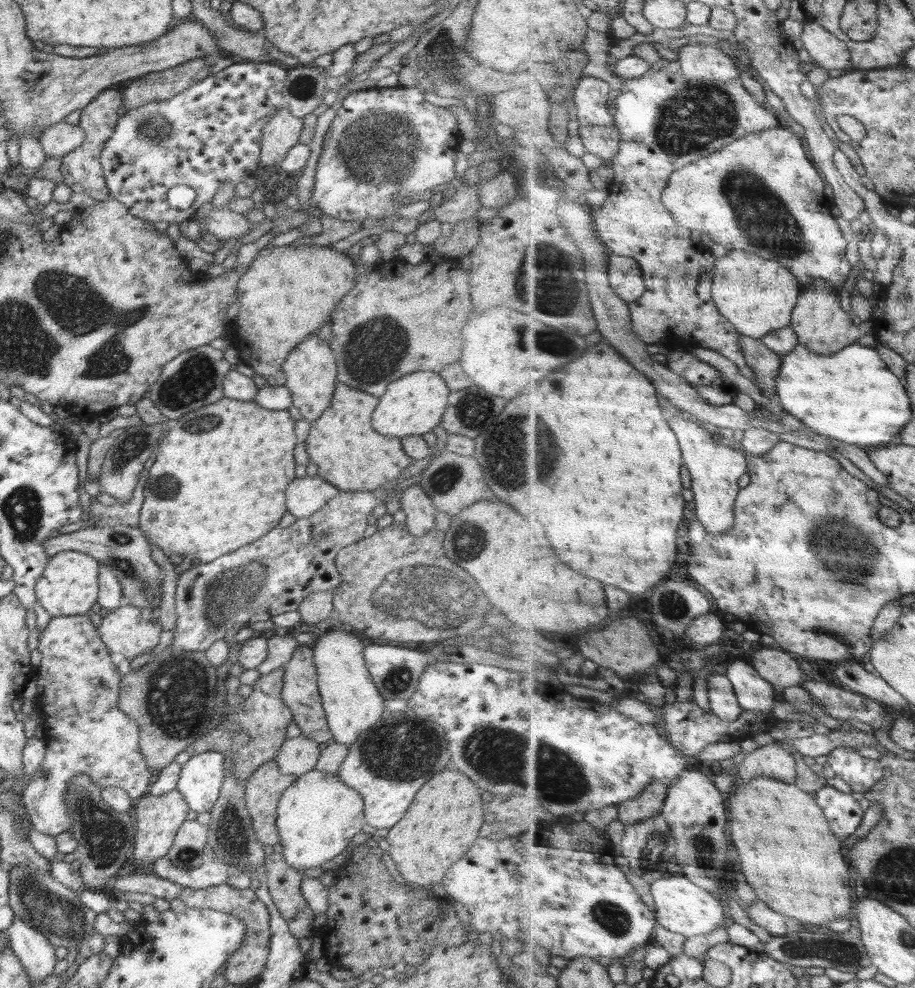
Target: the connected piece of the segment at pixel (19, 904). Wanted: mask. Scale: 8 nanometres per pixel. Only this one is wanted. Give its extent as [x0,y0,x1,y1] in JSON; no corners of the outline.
[9,866,109,957]

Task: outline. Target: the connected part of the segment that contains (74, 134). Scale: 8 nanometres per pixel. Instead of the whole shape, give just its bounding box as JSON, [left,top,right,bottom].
[39,121,85,157]

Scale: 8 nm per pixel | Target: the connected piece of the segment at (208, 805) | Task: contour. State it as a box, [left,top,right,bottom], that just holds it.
[176,752,224,816]

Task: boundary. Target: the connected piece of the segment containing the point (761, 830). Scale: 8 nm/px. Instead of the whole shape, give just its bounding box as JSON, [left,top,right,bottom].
[730,775,855,926]

